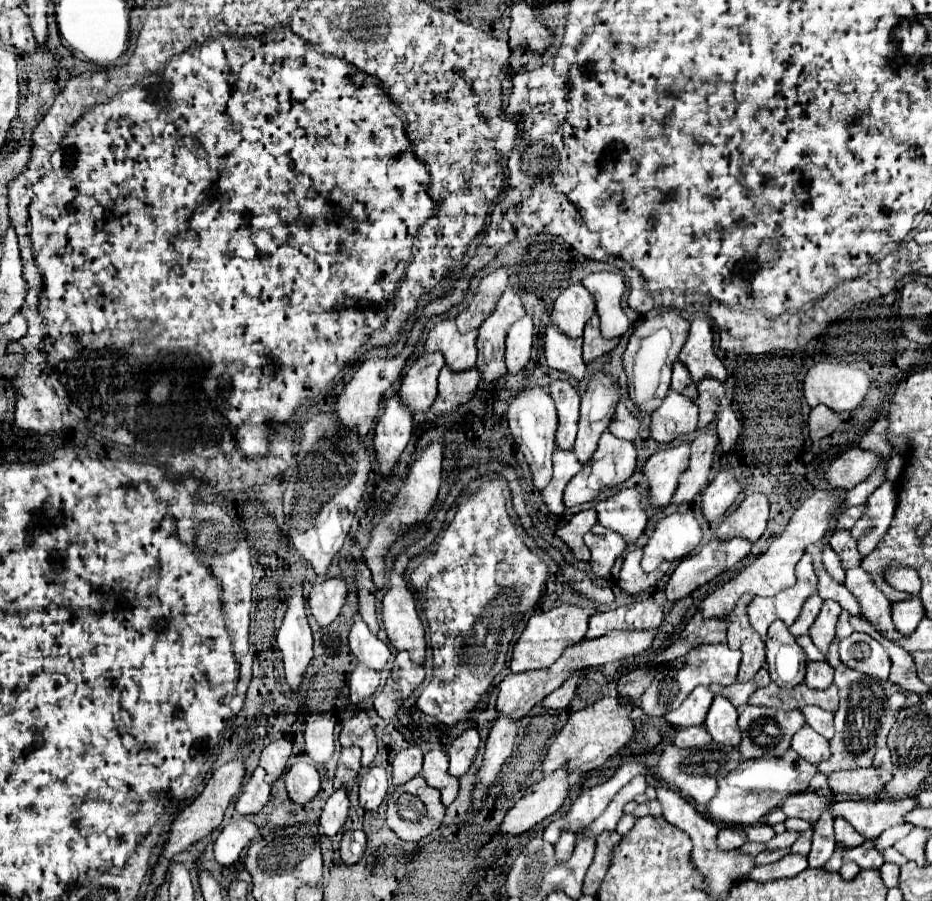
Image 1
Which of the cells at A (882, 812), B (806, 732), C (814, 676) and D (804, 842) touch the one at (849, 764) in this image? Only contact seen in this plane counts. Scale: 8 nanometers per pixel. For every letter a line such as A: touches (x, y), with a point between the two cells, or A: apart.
A: apart
B: touches (830, 753)
C: touches (833, 675)
D: apart

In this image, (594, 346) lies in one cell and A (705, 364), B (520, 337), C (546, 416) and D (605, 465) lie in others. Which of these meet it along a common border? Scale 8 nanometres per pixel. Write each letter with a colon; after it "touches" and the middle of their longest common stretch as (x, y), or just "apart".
A: apart
B: apart
C: apart
D: apart

